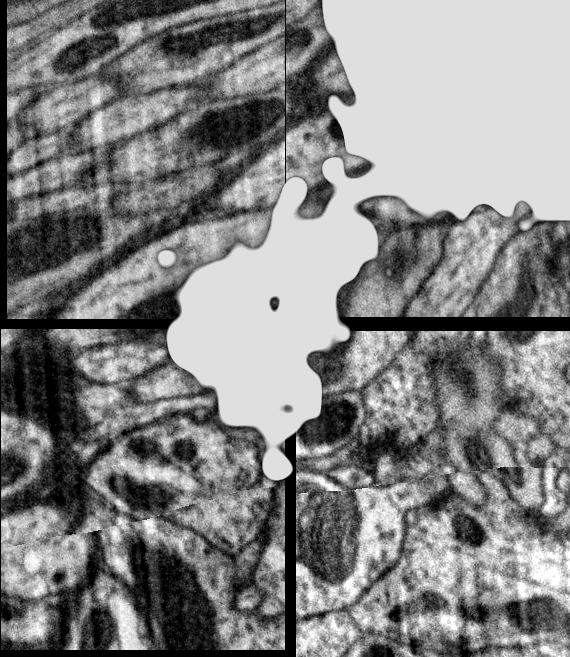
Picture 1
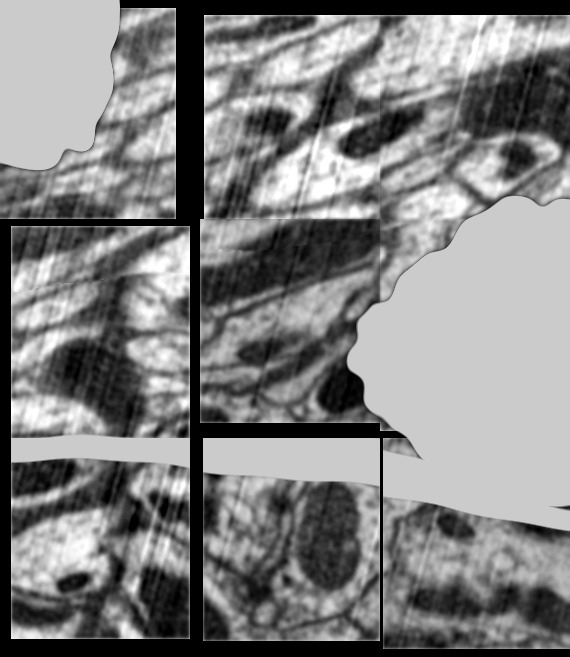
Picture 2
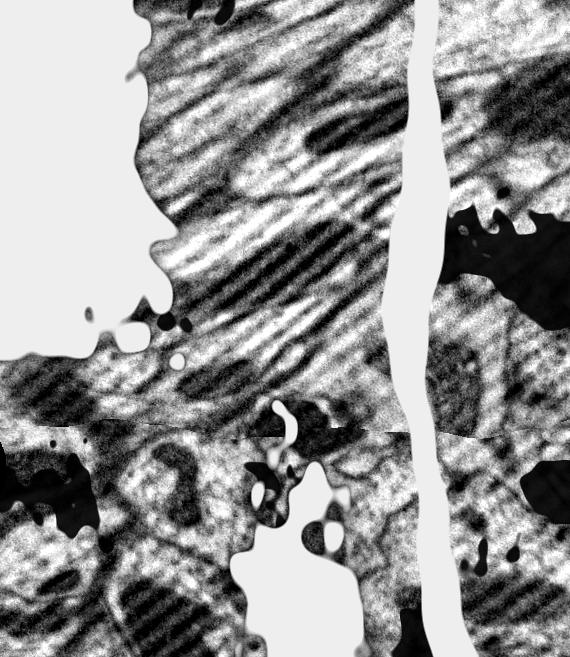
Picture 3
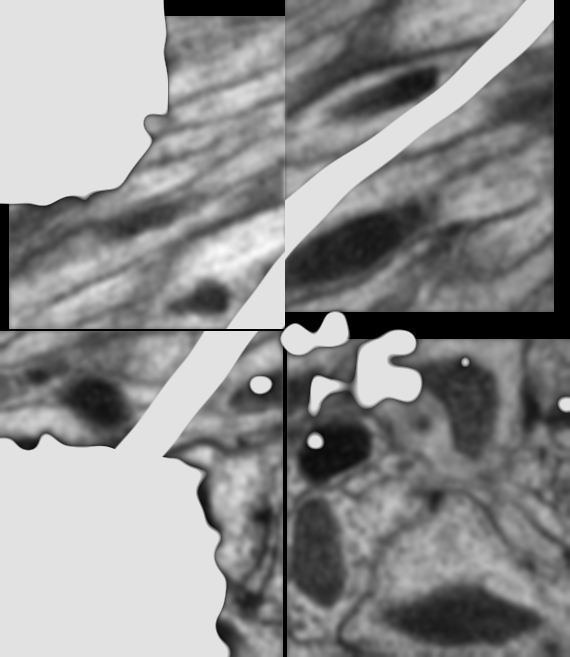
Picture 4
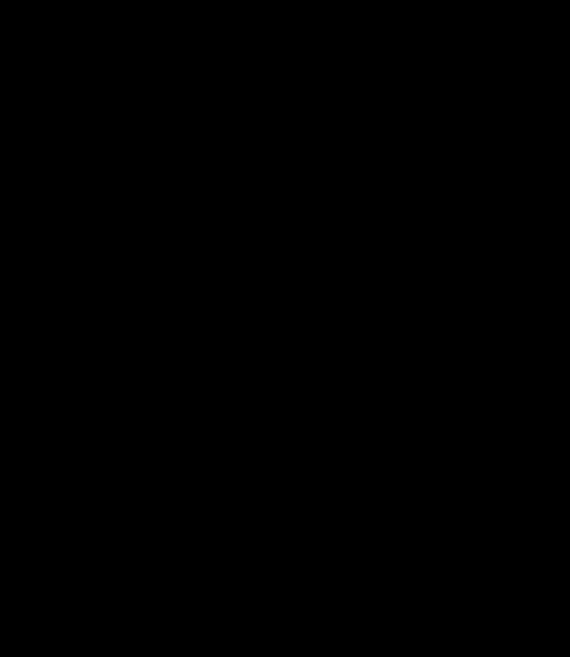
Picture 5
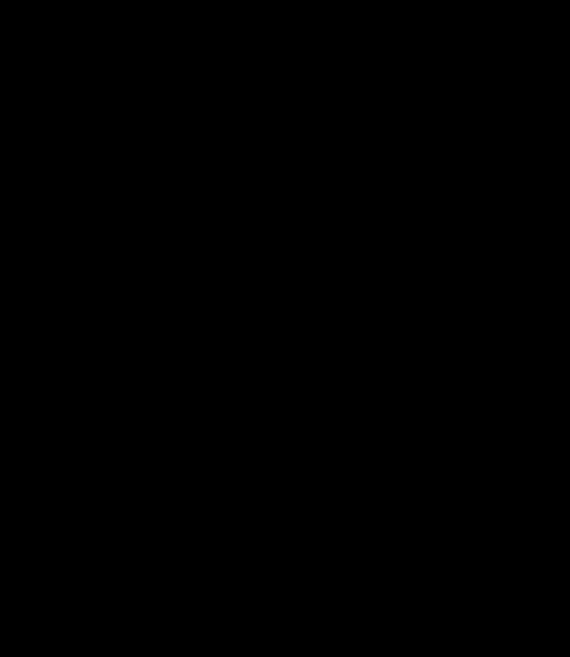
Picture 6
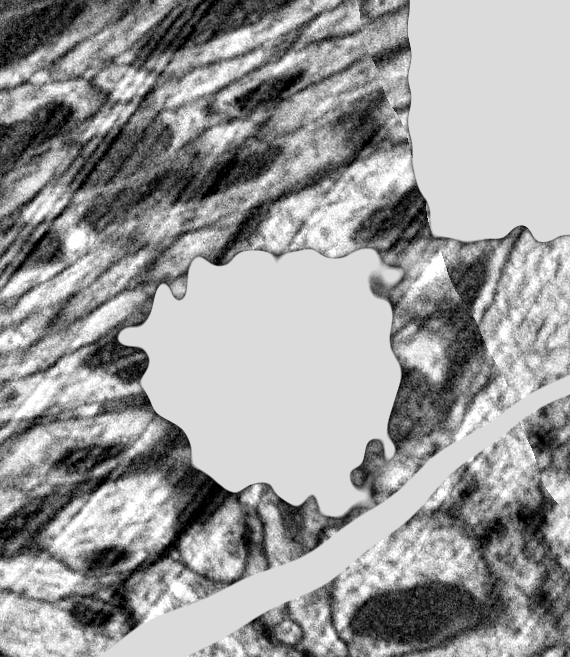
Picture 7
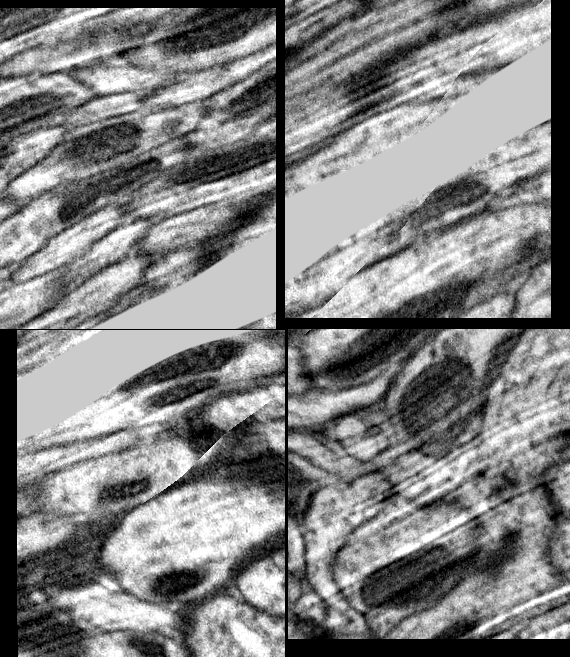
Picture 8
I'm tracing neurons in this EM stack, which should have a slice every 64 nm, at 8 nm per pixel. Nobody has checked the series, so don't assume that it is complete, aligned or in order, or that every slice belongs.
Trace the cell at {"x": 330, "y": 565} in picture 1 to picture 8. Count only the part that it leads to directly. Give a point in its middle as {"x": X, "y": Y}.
{"x": 336, "y": 511}

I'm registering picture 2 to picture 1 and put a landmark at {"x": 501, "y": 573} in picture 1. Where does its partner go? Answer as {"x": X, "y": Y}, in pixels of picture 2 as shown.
{"x": 493, "y": 567}

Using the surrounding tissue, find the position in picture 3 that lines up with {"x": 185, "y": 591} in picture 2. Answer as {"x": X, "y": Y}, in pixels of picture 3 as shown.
{"x": 162, "y": 584}

